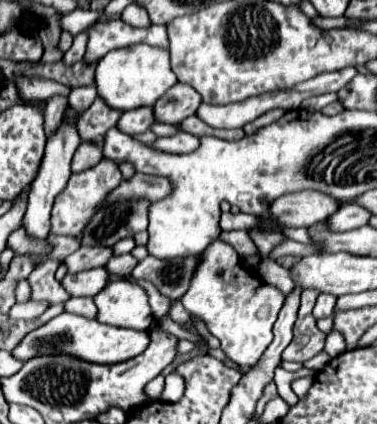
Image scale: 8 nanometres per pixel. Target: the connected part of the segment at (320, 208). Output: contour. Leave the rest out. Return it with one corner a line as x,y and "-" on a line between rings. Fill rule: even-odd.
304,190
286,194
276,202
272,202
266,216
276,220
280,226
310,228
322,220
328,220
338,208
340,202
330,198
328,194
316,190

